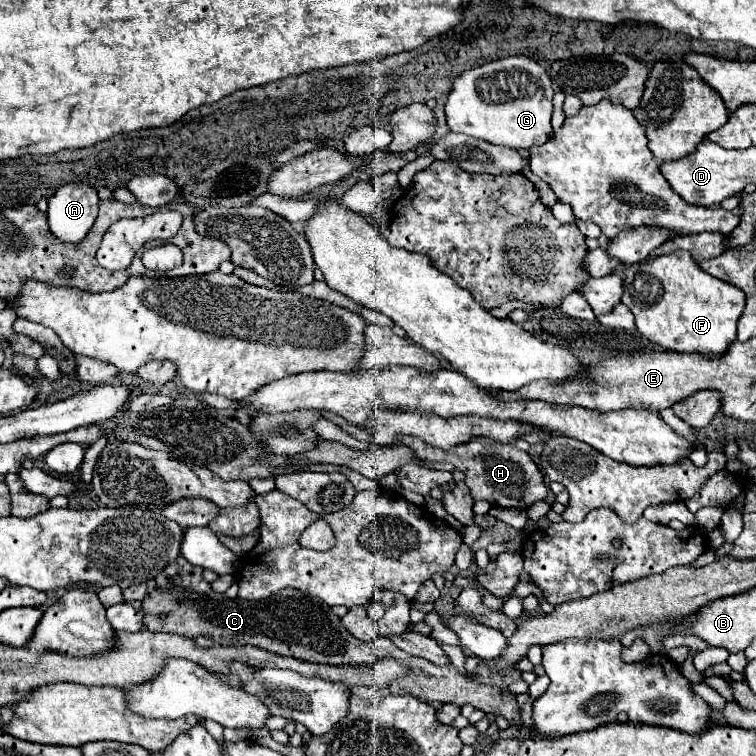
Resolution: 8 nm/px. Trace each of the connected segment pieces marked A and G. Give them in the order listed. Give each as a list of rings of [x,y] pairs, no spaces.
[[[84,183],[62,185],[48,199],[48,227],[62,243],[80,243],[98,217],[98,193]]]
[[[504,57],[462,73],[446,101],[450,131],[512,149],[530,149],[552,137],[552,79],[532,57]]]

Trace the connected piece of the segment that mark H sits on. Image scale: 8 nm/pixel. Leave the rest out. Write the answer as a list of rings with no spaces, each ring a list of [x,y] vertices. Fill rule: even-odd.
[[[400,435],[398,441],[408,445],[416,453],[418,459],[450,461],[456,469],[460,469],[466,475],[466,485],[470,489],[472,499],[484,499],[490,505],[502,507],[502,509],[504,507],[528,509],[534,501],[546,499],[546,483],[544,483],[540,469],[536,467],[536,463],[530,459],[530,455],[526,451],[520,451],[514,445],[504,445],[504,443],[496,443],[492,439],[474,437],[468,443],[462,443],[458,447],[442,451],[442,449],[428,447],[428,443],[424,443],[422,439],[418,439],[414,435]]]

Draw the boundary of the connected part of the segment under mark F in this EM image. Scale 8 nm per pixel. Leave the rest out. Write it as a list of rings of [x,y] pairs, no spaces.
[[[674,251],[648,261],[628,265],[624,269],[624,295],[622,303],[632,311],[638,331],[652,343],[676,353],[710,353],[722,355],[736,339],[736,323],[744,311],[744,295],[730,283],[706,275],[688,251]]]

